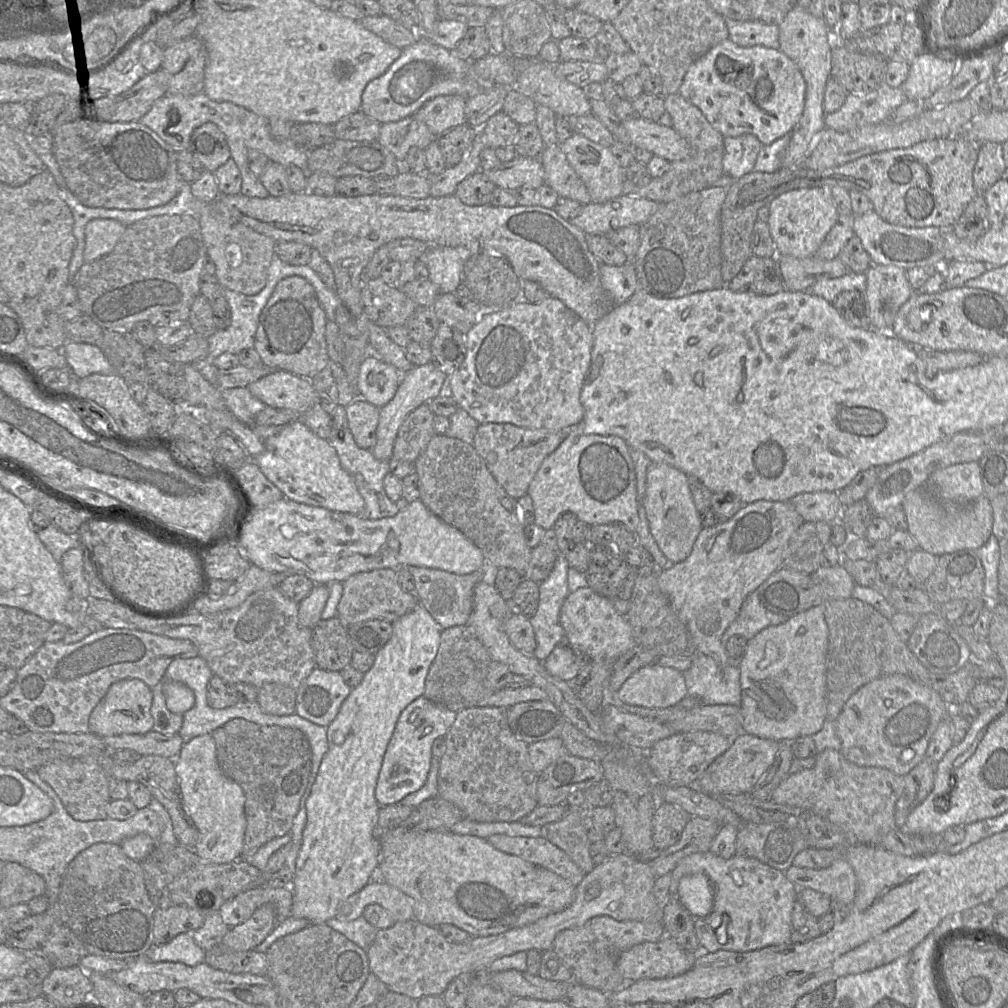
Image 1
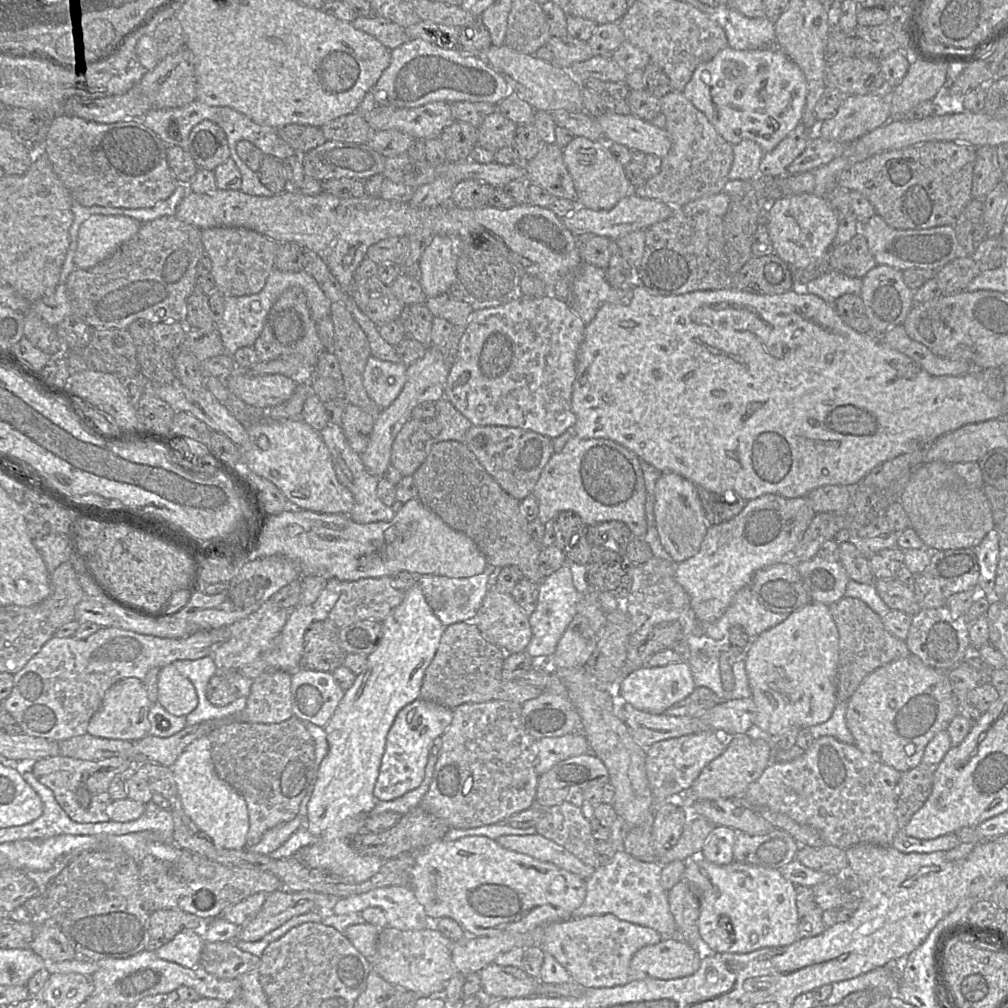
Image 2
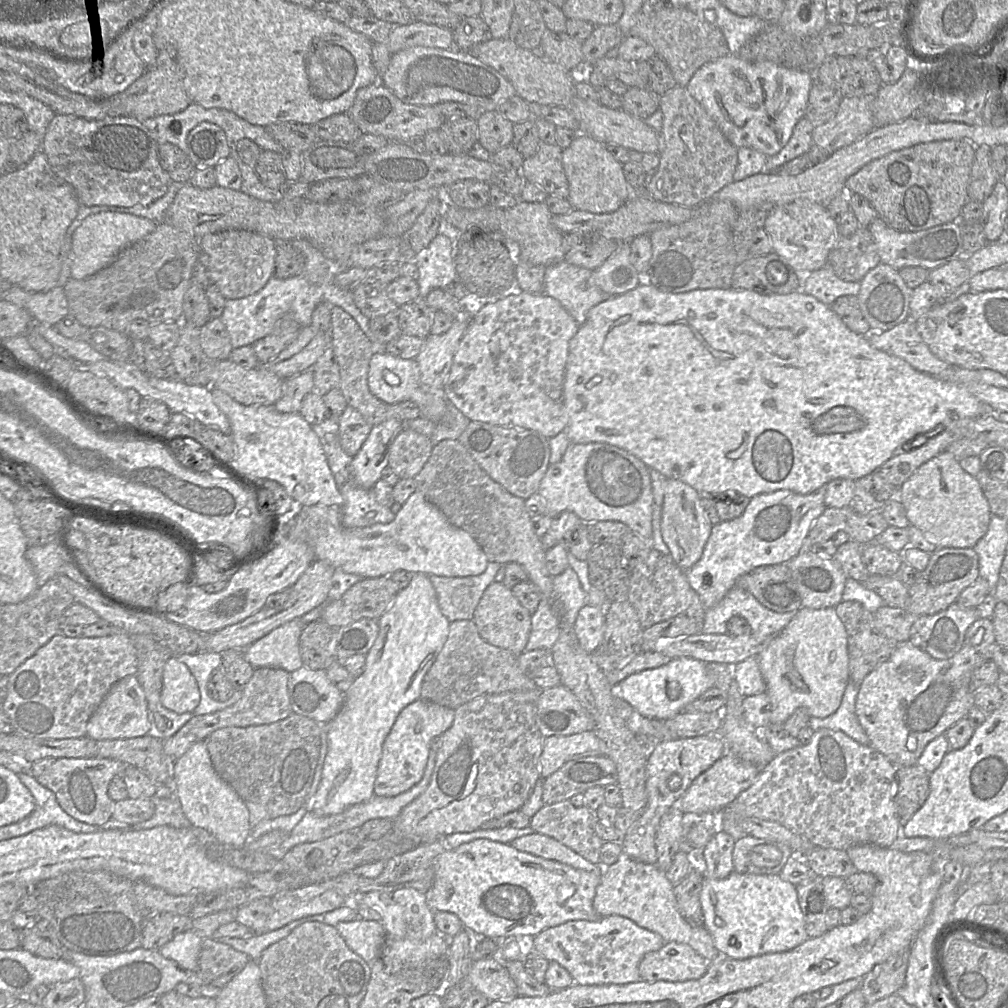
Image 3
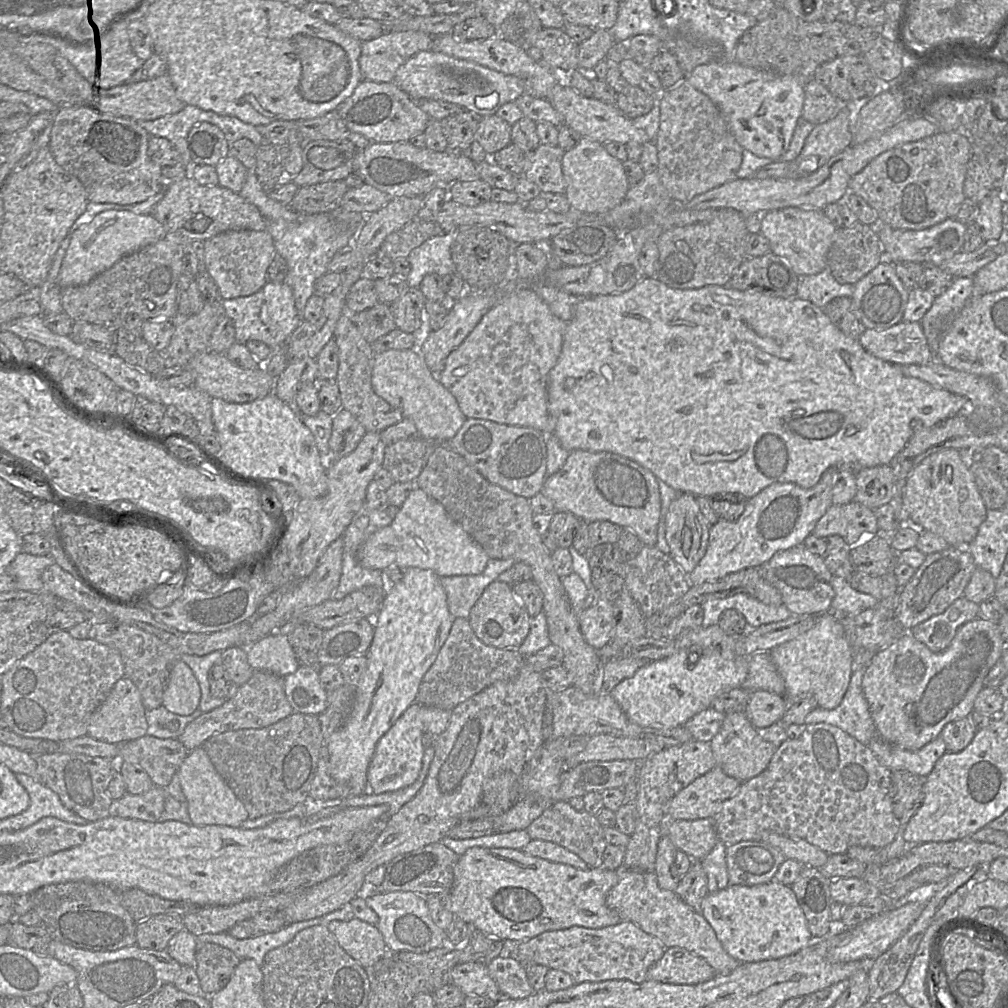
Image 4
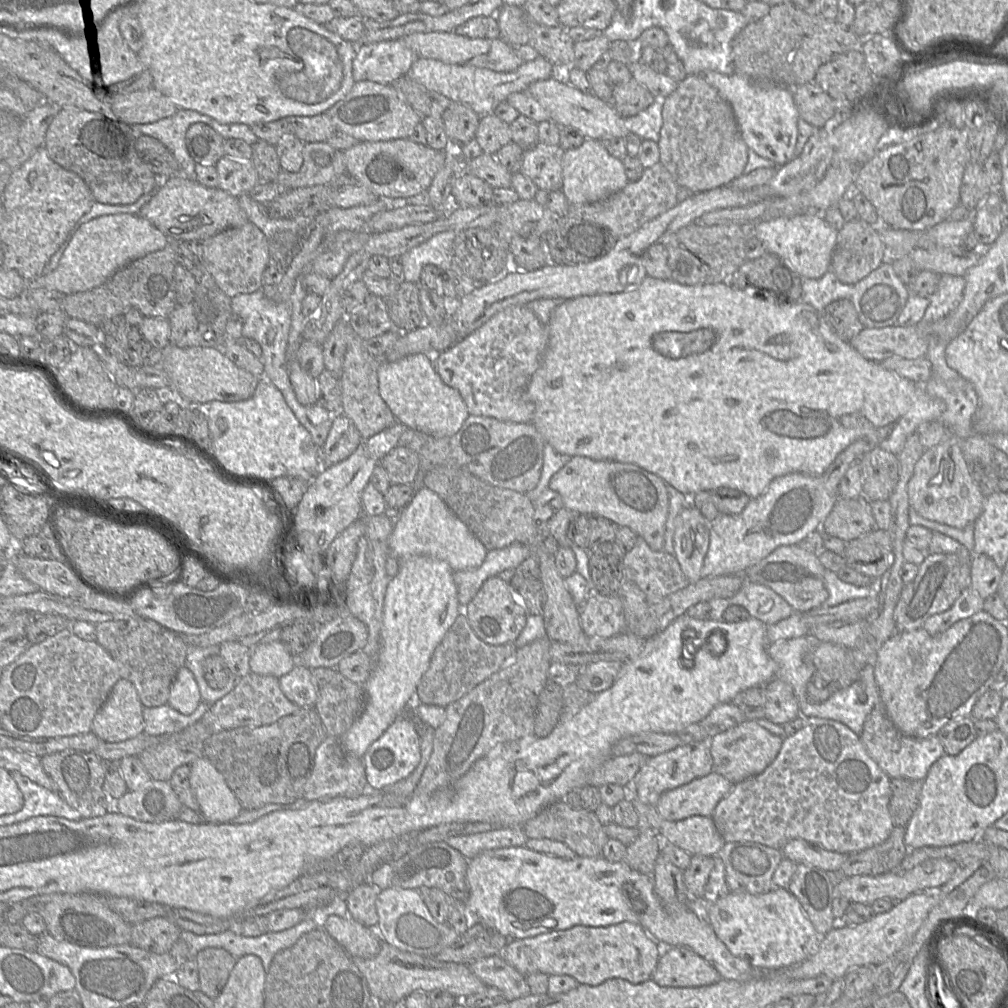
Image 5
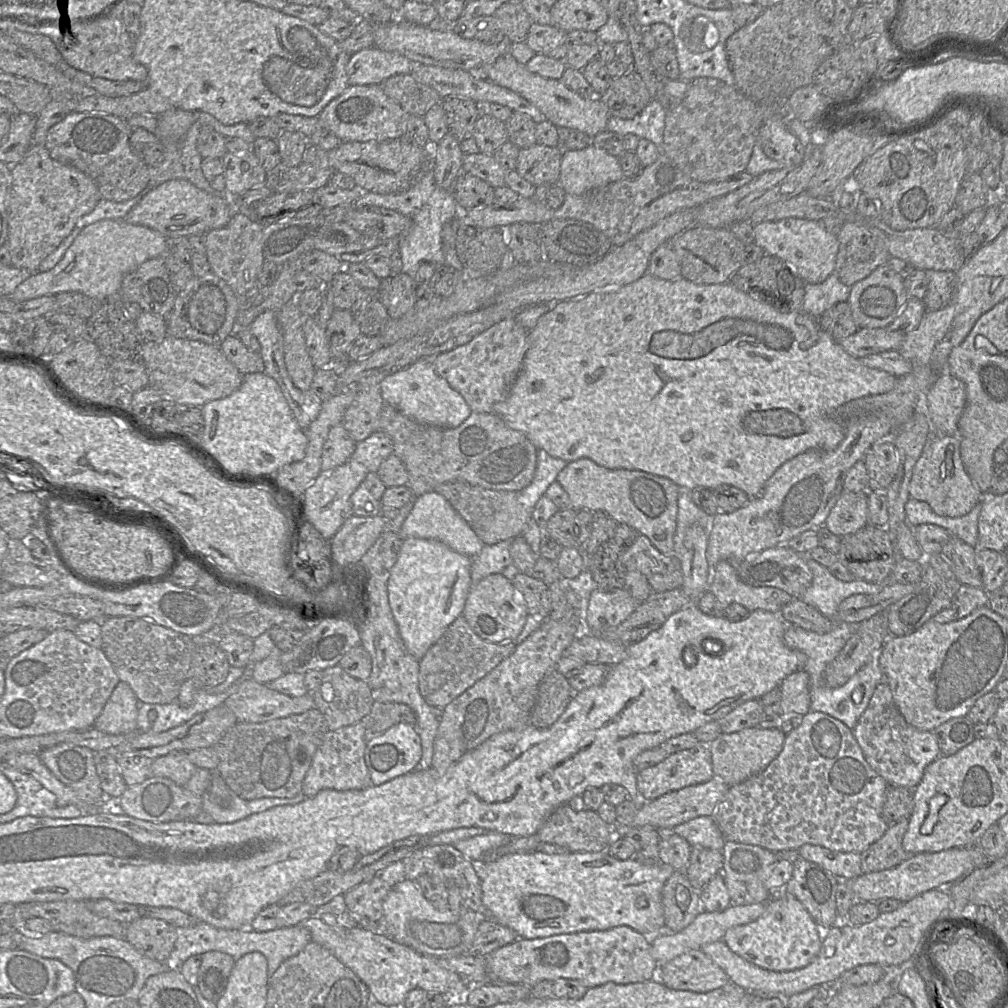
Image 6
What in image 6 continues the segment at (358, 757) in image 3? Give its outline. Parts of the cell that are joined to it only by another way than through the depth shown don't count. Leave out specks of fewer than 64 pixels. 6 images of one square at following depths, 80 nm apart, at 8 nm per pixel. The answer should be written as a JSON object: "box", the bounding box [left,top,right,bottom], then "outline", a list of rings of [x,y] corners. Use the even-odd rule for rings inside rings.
{"box":[387,538,471,661],"outline":[[[405,538],[402,540],[397,561],[389,572],[387,593],[389,605],[403,644],[407,652],[417,660],[420,661],[449,625],[462,615],[471,588],[471,565],[471,557],[452,550],[440,541],[422,538]]]}

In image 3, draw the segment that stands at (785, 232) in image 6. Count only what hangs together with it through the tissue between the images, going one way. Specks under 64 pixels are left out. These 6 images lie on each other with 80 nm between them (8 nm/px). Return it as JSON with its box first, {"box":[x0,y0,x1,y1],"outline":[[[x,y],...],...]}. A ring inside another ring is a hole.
{"box":[764,199,840,276],"outline":[[[806,199],[774,207],[768,212],[764,230],[771,241],[773,252],[803,276],[827,265],[828,254],[840,237],[839,224],[826,207]]]}

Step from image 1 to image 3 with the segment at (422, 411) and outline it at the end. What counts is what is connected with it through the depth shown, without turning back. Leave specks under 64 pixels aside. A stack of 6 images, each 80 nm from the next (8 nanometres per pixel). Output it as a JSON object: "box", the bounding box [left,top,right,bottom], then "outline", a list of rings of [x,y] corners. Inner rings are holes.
{"box":[388,428,431,479],"outline":[[[403,428],[394,438],[388,453],[388,467],[400,479],[414,478],[431,455],[430,437],[412,429]]]}

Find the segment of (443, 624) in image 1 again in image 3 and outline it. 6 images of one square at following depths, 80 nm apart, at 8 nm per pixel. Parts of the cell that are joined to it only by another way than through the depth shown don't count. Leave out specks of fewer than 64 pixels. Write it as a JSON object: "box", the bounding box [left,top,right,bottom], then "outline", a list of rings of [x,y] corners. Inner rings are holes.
{"box":[428,562,503,622],"outline":[[[488,562],[485,571],[477,576],[428,575],[436,591],[439,608],[449,622],[473,619],[484,591],[495,582],[495,575],[502,566],[503,564],[497,562]]]}

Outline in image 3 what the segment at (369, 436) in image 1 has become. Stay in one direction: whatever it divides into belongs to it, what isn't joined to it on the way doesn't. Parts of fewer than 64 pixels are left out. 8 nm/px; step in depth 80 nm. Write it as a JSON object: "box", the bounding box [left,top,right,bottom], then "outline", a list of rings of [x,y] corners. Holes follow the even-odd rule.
{"box":[338,405,372,456],"outline":[[[347,405],[338,419],[339,441],[342,449],[355,456],[367,439],[372,426],[355,408]]]}

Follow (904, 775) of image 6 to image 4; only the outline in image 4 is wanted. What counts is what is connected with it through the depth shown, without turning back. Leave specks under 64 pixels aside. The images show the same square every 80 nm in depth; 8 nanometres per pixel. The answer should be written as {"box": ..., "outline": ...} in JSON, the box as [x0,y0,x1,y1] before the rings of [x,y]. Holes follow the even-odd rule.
{"box":[868,736,947,778],"outline":[[[878,736],[873,738],[868,747],[883,766],[890,770],[907,770],[922,778],[931,773],[938,759],[947,752],[941,737],[915,751],[889,744]]]}

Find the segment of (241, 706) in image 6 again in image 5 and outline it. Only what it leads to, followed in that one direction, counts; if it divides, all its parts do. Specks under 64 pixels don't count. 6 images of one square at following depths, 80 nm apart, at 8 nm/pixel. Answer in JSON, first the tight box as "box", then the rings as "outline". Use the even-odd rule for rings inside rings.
{"box":[200,673,301,733],"outline":[[[249,673],[238,681],[235,688],[210,706],[200,721],[206,723],[212,733],[239,727],[260,727],[275,723],[280,718],[296,713],[301,708],[282,692],[279,679],[271,675]]]}

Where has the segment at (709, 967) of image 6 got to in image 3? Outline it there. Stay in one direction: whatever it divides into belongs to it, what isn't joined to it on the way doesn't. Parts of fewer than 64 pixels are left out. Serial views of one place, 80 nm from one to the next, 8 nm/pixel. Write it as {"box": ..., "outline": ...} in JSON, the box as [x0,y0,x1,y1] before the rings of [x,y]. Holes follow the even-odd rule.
{"box":[638,942,709,982],"outline":[[[665,942],[659,950],[648,952],[643,956],[638,970],[640,979],[648,982],[685,982],[701,978],[708,967],[709,962],[687,944]]]}

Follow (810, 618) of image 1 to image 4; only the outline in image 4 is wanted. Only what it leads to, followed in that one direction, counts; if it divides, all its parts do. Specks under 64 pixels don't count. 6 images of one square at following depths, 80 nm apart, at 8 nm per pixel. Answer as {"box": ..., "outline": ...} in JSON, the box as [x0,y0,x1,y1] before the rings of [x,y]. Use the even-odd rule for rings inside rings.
{"box":[769,610,854,710],"outline":[[[830,610],[820,614],[814,625],[798,637],[784,642],[769,651],[771,660],[785,683],[785,698],[800,700],[800,697],[812,695],[817,701],[817,708],[831,710],[842,701],[854,670],[853,648],[849,644],[841,618]]]}

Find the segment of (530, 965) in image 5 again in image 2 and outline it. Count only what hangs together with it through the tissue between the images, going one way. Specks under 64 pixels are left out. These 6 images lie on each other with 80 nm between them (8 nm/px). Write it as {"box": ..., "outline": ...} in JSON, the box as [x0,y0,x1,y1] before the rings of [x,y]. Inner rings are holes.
{"box":[539,914,662,989],"outline":[[[597,914],[546,924],[539,945],[569,972],[571,981],[589,989],[613,987],[629,982],[629,965],[633,955],[640,948],[657,944],[662,939],[650,927],[620,920],[613,914]]]}

